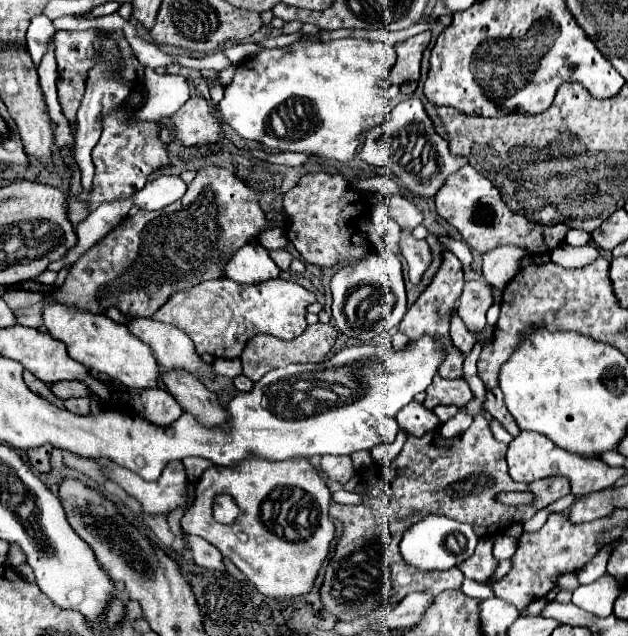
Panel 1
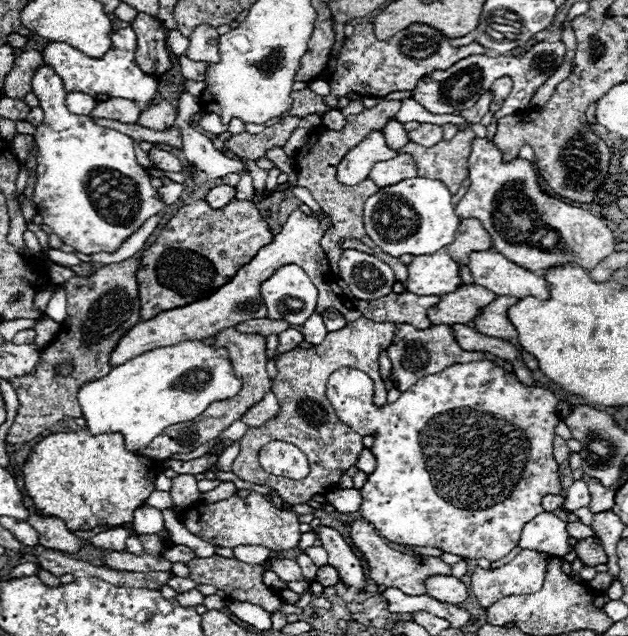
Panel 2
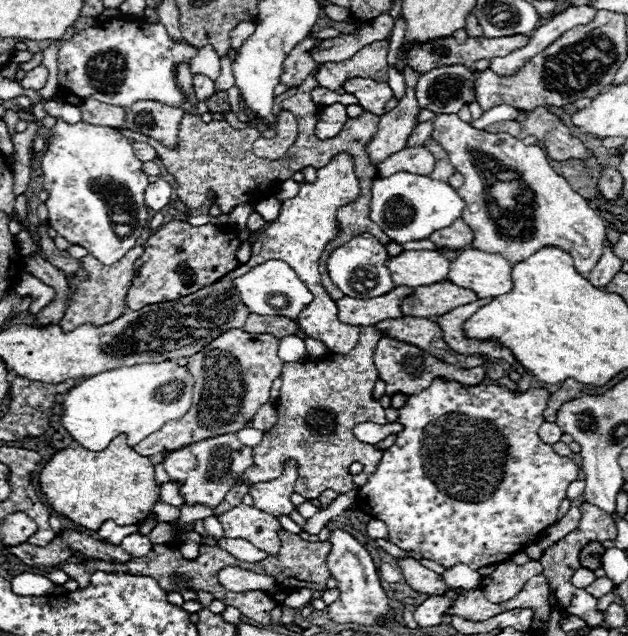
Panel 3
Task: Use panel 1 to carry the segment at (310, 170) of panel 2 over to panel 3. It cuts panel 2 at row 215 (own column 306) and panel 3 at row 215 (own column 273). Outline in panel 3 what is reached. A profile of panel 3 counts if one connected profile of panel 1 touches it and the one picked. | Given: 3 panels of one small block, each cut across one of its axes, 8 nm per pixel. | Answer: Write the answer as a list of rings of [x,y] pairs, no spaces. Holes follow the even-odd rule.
[[[310,74],[310,78],[306,78],[306,82],[302,82],[302,86],[298,86],[298,94],[286,98],[280,108],[288,110],[296,116],[298,120],[298,138],[296,142],[288,148],[286,156],[278,158],[278,160],[262,160],[256,158],[252,152],[252,142],[258,138],[258,128],[244,128],[244,130],[236,130],[232,128],[226,120],[214,120],[210,124],[202,122],[200,116],[194,114],[184,114],[182,122],[178,126],[178,148],[170,150],[166,146],[162,146],[160,142],[156,142],[154,138],[148,138],[144,134],[136,134],[134,142],[146,142],[150,146],[154,146],[158,158],[162,160],[164,168],[168,174],[174,176],[176,180],[176,196],[178,202],[182,202],[188,208],[200,208],[204,204],[204,200],[216,198],[216,204],[220,208],[222,214],[230,214],[232,208],[236,208],[238,204],[256,204],[258,200],[266,198],[268,194],[272,194],[274,184],[280,184],[288,178],[292,178],[294,172],[306,168],[306,166],[314,166],[314,168],[322,168],[328,164],[328,160],[340,152],[348,152],[354,156],[354,166],[356,166],[356,176],[360,180],[360,188],[362,188],[362,198],[358,198],[354,204],[342,206],[337,211],[338,220],[338,236],[334,240],[330,240],[324,248],[324,254],[320,258],[320,274],[322,274],[322,286],[328,292],[328,296],[336,302],[338,298],[342,298],[344,294],[332,284],[328,270],[326,270],[326,260],[330,256],[332,250],[336,250],[338,246],[346,244],[348,240],[356,238],[358,234],[370,232],[374,234],[382,244],[388,244],[390,238],[378,228],[374,226],[374,222],[370,220],[370,188],[372,188],[372,180],[376,178],[376,166],[370,162],[366,146],[372,140],[372,136],[378,130],[378,116],[372,112],[364,112],[360,118],[348,118],[348,122],[344,124],[344,128],[340,130],[338,136],[334,136],[332,140],[318,140],[314,134],[314,126],[318,122],[320,116],[320,108],[312,102],[310,92],[318,88],[318,82],[314,80],[314,74]]]

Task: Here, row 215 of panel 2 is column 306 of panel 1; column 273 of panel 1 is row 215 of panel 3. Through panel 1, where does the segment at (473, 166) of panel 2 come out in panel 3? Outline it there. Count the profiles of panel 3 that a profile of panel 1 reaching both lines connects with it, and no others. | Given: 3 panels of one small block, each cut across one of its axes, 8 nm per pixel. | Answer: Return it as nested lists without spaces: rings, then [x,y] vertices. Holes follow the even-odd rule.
[[[438,114],[434,118],[432,138],[440,142],[440,146],[450,156],[452,166],[464,176],[464,186],[458,188],[458,194],[462,194],[468,204],[466,210],[462,210],[462,220],[474,232],[472,246],[476,250],[502,254],[510,264],[516,264],[538,252],[542,246],[558,246],[572,256],[574,266],[582,276],[586,276],[596,266],[606,248],[606,226],[602,218],[588,206],[588,202],[552,170],[550,160],[540,146],[524,144],[522,140],[506,132],[492,134],[486,130],[478,130],[460,120],[458,114]]]

